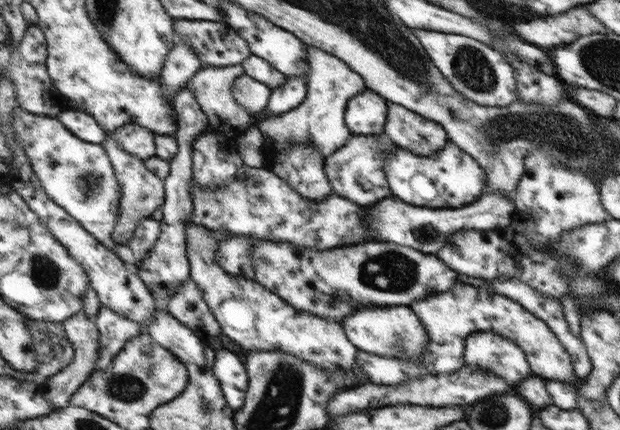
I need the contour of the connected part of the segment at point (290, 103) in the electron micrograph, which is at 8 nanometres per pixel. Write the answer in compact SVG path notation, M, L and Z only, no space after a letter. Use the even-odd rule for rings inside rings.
M306 76L287 77L287 82L283 83L280 88L271 90L271 97L265 107L265 116L267 118L279 117L297 108L306 98L306 84Z

